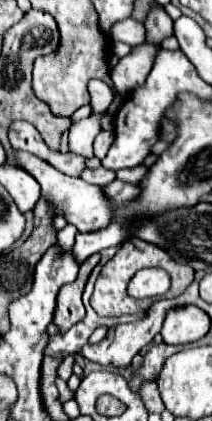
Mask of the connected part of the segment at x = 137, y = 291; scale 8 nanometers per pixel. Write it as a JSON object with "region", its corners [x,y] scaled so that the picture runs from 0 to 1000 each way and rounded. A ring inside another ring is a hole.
{"region":[[[712,634],[646,644],[627,663],[608,667],[599,696],[618,705],[675,710],[675,705],[750,705],[797,686],[797,653],[759,634]]]}

